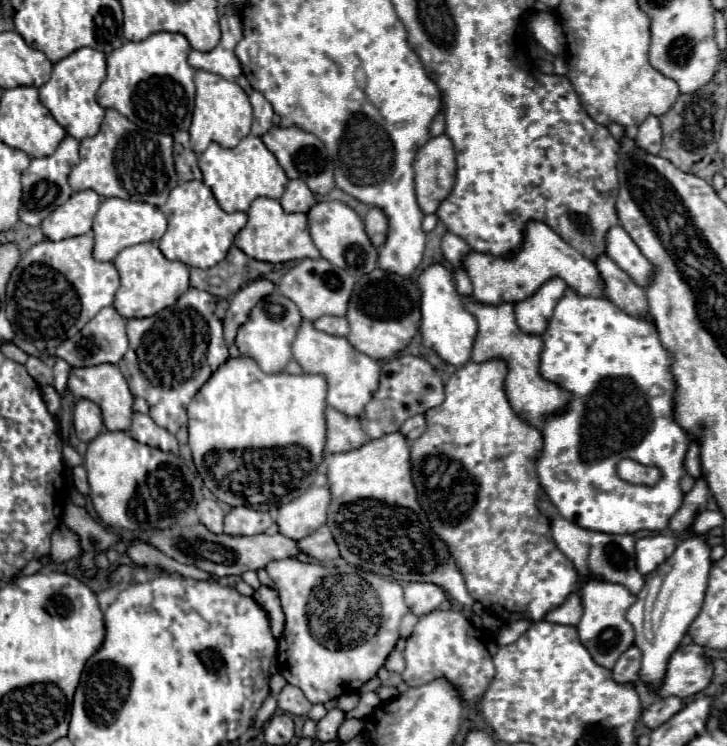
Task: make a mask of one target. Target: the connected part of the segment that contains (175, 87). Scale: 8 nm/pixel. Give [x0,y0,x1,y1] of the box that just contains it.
[97,32,195,134]

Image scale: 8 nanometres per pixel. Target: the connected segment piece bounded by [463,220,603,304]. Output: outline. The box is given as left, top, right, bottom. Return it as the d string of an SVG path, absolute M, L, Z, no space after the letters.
M529 220L523 232L523 244L515 254L509 256L491 256L477 250L471 250L463 258L463 268L473 284L473 298L483 304L501 304L501 302L521 302L529 298L541 284L561 276L569 286L575 286L579 294L603 294L603 284L599 282L599 272L595 264L569 246L555 230L545 222Z

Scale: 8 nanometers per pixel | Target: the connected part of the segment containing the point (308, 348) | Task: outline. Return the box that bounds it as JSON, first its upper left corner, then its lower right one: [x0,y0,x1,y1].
[293,320,381,416]

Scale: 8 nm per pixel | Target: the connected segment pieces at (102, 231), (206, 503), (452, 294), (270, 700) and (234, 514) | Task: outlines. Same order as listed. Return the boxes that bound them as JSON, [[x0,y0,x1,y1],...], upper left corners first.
[[93,198,167,262],[195,500,225,534],[419,264,477,366],[255,696,277,728],[225,506,273,536]]

